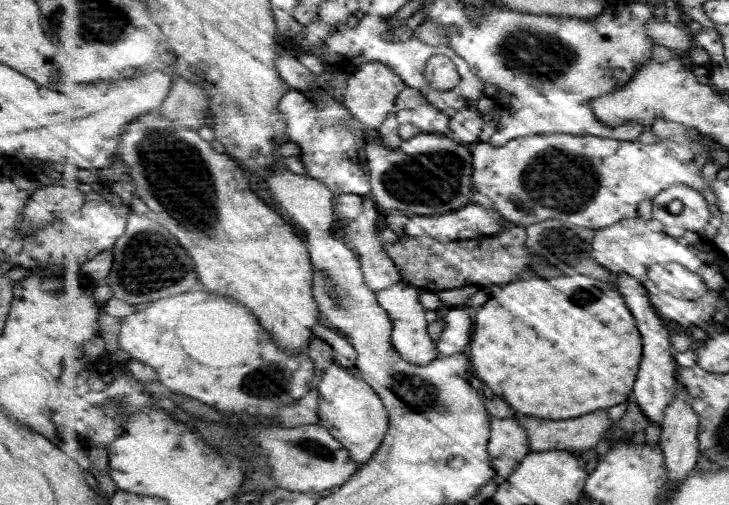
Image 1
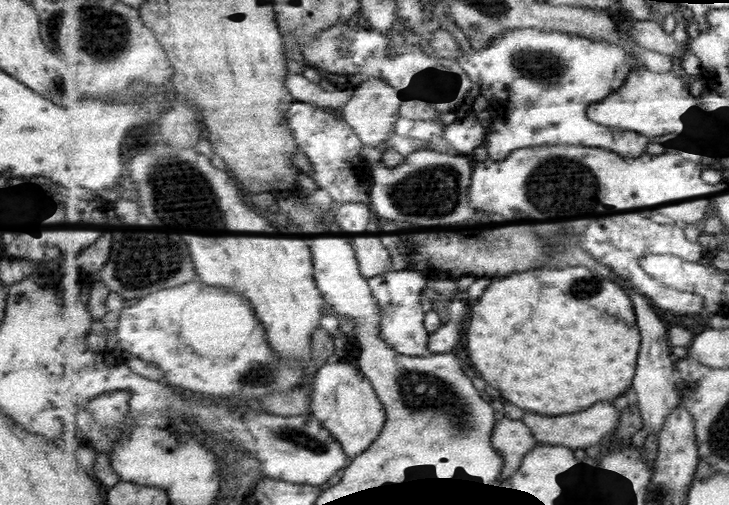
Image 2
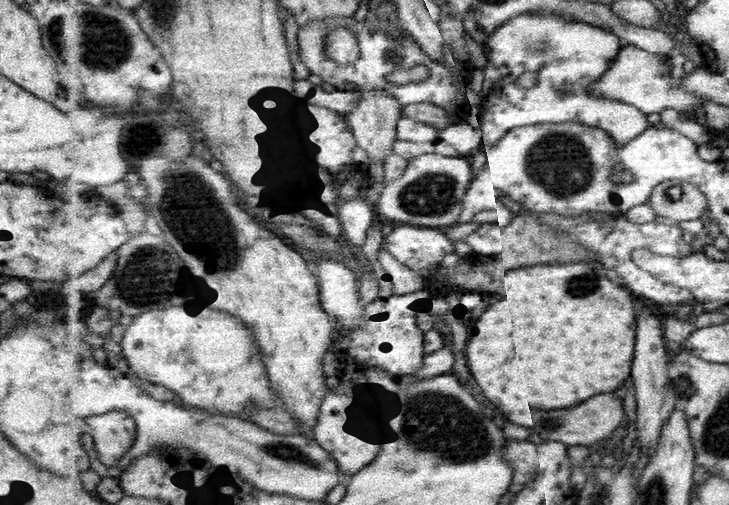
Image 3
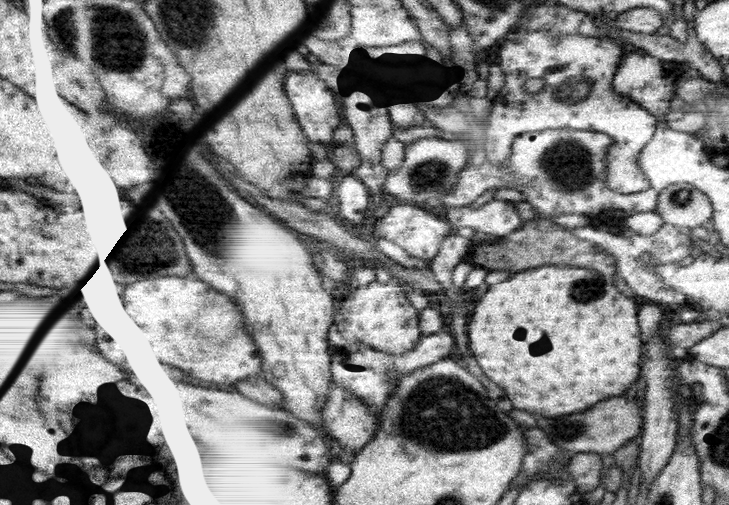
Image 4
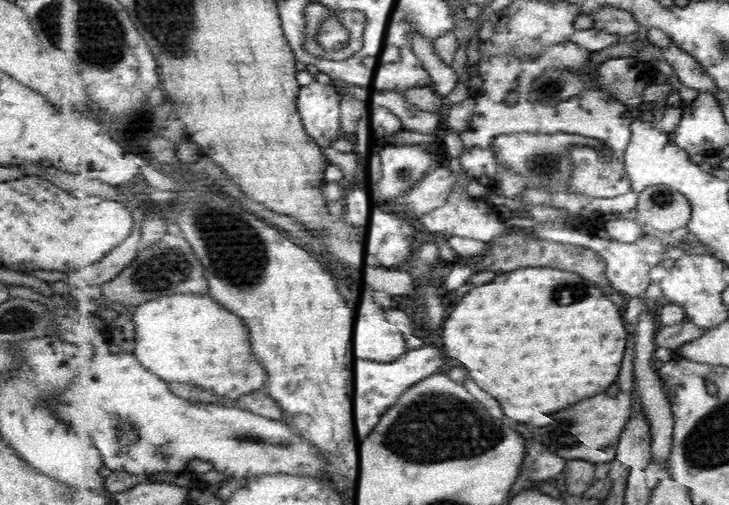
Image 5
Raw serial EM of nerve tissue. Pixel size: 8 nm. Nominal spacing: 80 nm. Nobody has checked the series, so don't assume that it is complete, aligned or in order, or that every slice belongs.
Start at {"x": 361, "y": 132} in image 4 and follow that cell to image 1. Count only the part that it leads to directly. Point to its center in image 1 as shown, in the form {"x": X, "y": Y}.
{"x": 372, "y": 93}

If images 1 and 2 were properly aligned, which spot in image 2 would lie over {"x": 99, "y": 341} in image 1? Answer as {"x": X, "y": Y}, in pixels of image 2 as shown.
{"x": 99, "y": 337}

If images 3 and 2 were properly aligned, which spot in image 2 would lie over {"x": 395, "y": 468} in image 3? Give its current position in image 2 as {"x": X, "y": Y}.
{"x": 392, "y": 450}

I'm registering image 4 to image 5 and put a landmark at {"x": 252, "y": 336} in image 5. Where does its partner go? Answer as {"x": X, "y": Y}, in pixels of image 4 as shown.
{"x": 237, "y": 318}

